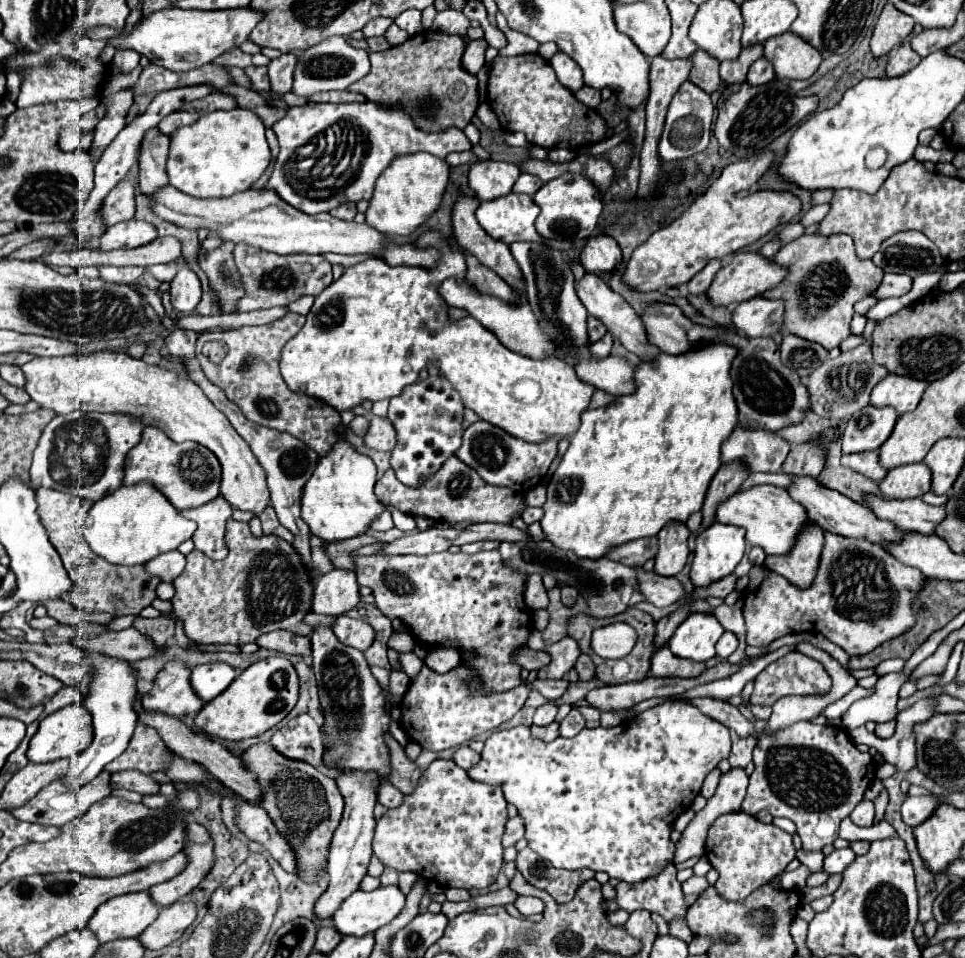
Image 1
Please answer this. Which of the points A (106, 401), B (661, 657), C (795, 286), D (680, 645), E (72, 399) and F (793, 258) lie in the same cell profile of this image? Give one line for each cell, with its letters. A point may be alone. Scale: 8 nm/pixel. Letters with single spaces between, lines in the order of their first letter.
A E
B
C F
D

